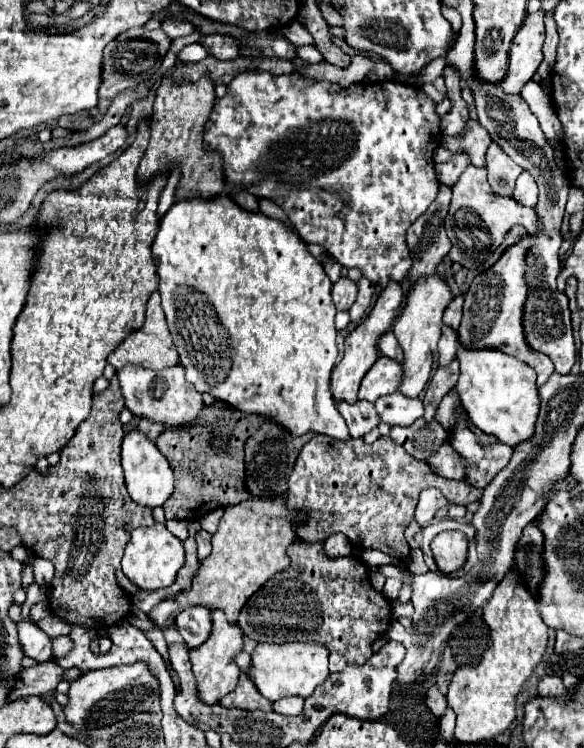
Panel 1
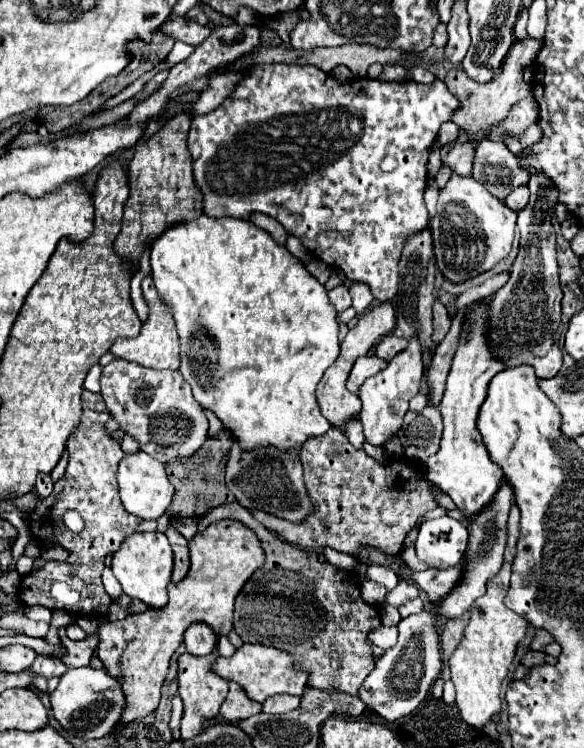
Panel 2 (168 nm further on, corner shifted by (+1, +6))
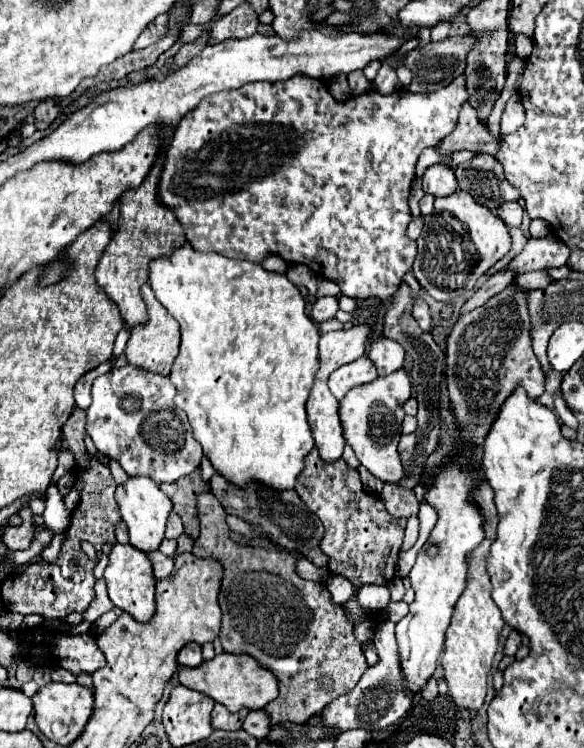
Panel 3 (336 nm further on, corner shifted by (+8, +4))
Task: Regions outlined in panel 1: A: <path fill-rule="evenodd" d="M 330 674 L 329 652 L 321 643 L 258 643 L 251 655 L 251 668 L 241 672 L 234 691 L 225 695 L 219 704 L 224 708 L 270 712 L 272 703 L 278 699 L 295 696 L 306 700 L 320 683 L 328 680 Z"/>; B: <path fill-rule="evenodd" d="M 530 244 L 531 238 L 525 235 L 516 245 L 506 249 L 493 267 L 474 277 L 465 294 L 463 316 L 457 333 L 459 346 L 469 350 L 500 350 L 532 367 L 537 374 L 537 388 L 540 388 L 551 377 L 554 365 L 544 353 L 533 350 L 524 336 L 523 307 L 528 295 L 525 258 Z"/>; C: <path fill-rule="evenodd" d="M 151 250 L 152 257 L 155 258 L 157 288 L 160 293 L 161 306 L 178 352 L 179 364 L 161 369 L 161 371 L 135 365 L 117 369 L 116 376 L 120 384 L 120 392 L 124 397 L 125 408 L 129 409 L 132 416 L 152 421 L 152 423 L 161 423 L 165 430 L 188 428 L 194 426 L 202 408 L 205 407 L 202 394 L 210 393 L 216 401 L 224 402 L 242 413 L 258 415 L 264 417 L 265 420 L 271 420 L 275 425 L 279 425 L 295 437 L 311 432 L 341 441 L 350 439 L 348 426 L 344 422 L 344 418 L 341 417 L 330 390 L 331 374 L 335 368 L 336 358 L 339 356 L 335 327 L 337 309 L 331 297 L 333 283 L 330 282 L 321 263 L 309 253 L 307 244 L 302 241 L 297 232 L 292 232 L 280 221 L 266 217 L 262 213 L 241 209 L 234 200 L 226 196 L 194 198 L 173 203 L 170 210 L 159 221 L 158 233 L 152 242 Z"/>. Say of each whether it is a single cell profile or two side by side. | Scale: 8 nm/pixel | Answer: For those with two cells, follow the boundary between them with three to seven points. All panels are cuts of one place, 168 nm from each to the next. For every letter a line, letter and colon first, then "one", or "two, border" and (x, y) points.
A: two, border (245, 672), (255, 688), (271, 703)
B: one
C: two, border (179, 364), (183, 367), (185, 378), (201, 394)

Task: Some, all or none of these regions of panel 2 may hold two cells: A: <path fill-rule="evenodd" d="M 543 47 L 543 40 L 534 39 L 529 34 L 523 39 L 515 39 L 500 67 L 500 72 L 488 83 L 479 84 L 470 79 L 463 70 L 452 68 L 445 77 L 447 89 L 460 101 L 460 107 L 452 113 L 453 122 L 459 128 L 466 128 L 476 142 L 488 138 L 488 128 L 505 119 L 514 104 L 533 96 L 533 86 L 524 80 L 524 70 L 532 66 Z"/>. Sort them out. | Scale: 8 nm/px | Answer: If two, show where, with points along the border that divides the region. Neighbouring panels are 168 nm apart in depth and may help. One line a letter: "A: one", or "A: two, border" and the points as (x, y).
A: one

